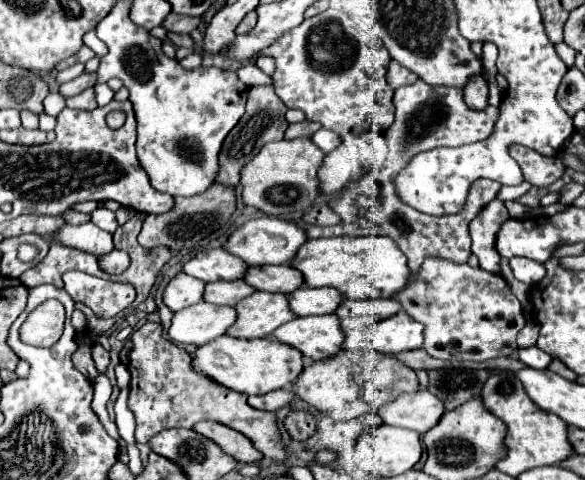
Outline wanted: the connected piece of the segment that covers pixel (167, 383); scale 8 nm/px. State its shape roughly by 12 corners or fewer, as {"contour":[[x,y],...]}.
{"contour":[[160,323],[132,333],[136,443],[210,419],[280,463],[276,413],[192,367]]}

